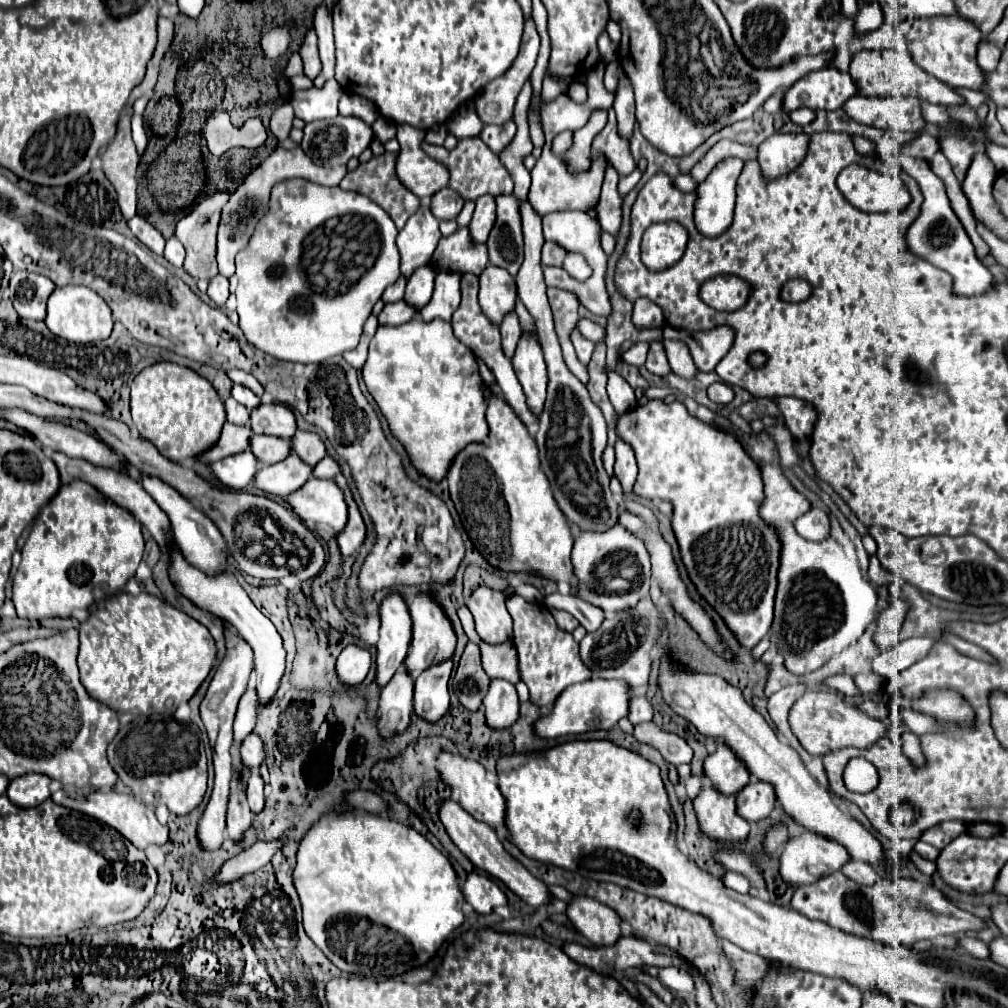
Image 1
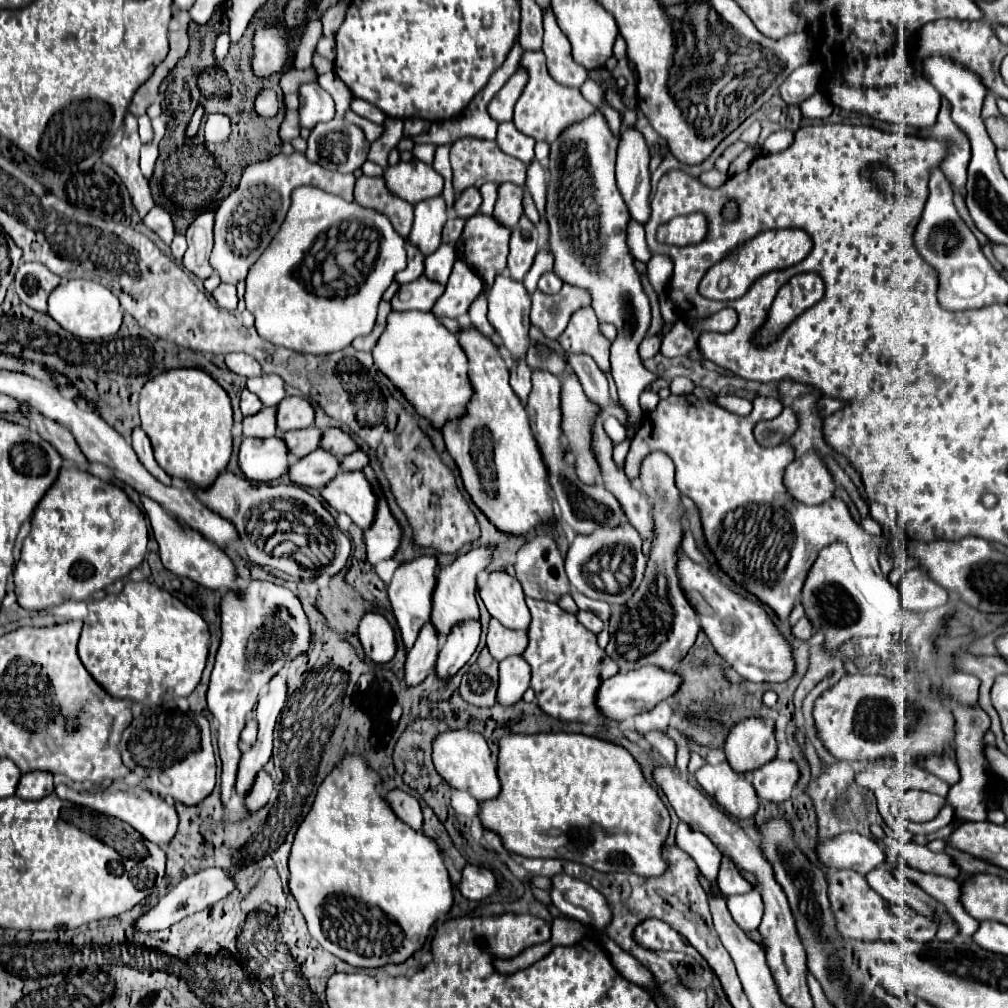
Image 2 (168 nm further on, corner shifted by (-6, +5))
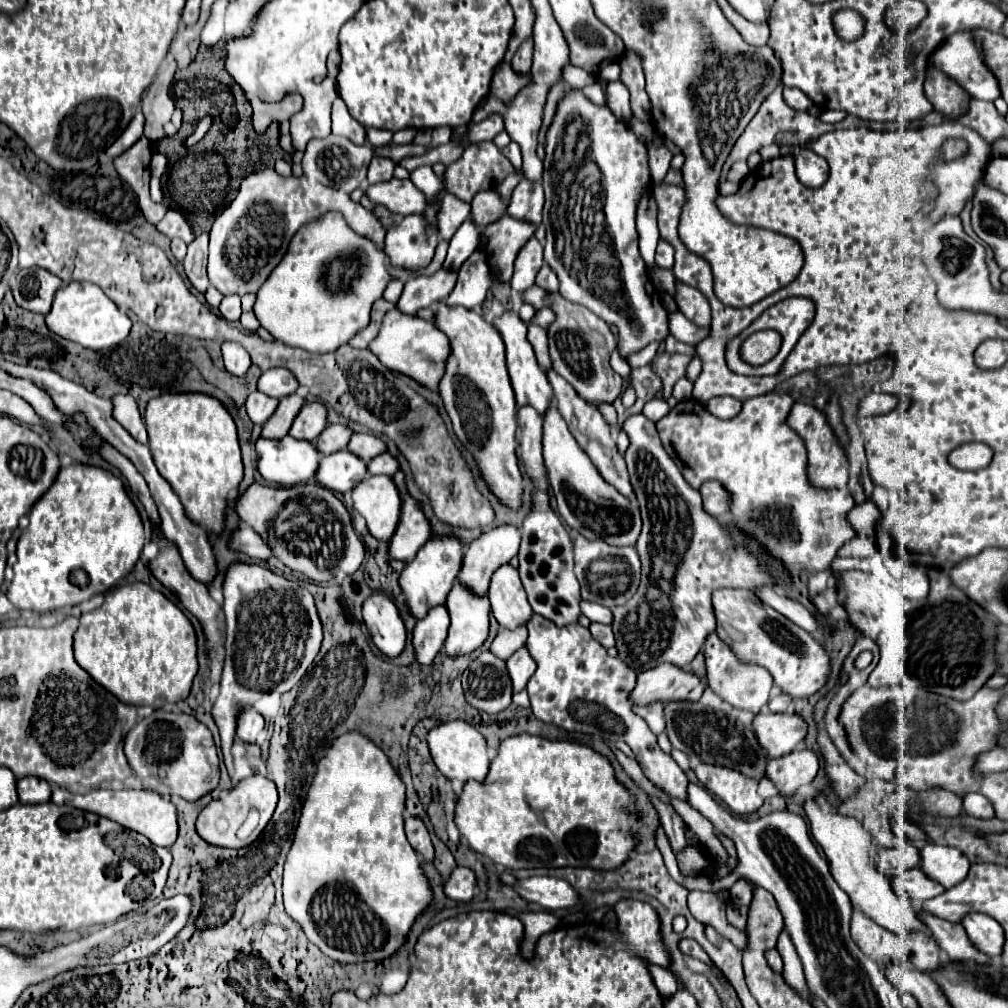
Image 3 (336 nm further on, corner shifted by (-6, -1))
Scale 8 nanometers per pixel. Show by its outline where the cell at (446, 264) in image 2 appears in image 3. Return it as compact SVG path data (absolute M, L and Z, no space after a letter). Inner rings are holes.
M467 219L467 221L457 229L457 233L451 237L449 253L447 253L447 259L445 259L445 263L443 263L443 269L455 273L455 271L461 267L461 263L479 247L479 241L481 241L481 233L479 233L477 227L473 225L473 221Z

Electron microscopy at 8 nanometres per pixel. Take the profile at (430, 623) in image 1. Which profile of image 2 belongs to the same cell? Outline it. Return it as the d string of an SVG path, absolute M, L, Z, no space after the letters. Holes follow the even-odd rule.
M483 545L477 549L471 549L465 555L459 555L451 565L439 571L437 575L437 587L433 593L433 611L431 611L431 621L435 629L439 631L439 637L445 637L453 625L465 621L465 619L479 619L479 607L477 607L477 577L485 567L493 561L495 547Z

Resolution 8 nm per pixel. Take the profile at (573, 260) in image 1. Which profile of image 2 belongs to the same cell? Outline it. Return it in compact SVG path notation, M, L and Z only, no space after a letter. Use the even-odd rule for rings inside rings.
M593 113L587 119L567 127L553 143L549 153L549 181L547 181L547 207L545 217L549 223L549 247L555 255L553 273L567 285L585 289L591 295L591 307L595 309L599 323L611 323L617 327L617 339L611 345L611 367L613 379L619 389L619 401L623 403L629 423L635 425L641 417L639 395L659 377L649 373L637 353L639 343L645 339L651 325L651 305L643 291L641 275L635 269L635 257L627 247L627 225L629 211L615 183L615 157L617 157L619 137L611 133L607 119L601 113Z

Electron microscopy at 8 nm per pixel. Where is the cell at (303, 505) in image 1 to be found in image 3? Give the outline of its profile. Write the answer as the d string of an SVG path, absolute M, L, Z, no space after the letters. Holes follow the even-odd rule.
M389 475L365 477L351 489L353 509L365 517L369 533L387 541L399 521L399 493Z

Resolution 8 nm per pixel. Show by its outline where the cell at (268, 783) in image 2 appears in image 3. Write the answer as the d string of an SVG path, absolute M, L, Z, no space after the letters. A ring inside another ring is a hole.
M251 775L243 781L239 781L239 785L221 795L217 801L211 801L199 815L197 819L197 833L213 845L219 847L245 847L249 843L253 843L259 833L263 831L263 827L269 823L273 811L277 805L277 789L275 783L269 781L263 775Z

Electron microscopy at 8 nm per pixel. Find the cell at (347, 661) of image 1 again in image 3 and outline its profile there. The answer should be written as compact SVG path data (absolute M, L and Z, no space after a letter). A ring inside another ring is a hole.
M373 593L363 603L363 621L367 625L371 641L383 655L393 659L403 651L407 637L405 625L395 603L387 595Z

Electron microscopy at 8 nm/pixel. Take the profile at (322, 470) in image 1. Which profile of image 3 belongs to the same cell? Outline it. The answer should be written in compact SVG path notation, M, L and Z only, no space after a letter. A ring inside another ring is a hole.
M381 453L367 463L369 475L393 475L397 471L397 461L389 453Z

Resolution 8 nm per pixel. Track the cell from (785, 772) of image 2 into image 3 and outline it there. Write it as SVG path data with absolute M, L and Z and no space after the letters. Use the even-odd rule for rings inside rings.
M799 749L783 757L771 759L765 777L777 787L779 795L791 797L801 785L809 785L819 771L819 759L813 751Z

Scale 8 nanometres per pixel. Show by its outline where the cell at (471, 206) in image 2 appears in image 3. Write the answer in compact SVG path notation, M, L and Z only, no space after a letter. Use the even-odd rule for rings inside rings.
M493 189L479 191L471 201L471 219L477 229L485 229L489 223L497 221L503 215L507 201L503 201Z

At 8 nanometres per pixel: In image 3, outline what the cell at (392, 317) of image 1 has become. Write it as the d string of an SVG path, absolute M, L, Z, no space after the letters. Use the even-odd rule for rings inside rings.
M439 269L435 275L417 275L405 283L403 295L397 301L397 309L415 315L419 309L431 307L437 301L445 301L455 287L455 273Z

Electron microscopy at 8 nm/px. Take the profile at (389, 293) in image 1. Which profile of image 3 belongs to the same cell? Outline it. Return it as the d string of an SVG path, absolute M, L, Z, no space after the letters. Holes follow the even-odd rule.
M421 215L401 217L395 229L389 229L385 235L385 253L393 267L417 273L431 263L439 235L435 229L423 225Z

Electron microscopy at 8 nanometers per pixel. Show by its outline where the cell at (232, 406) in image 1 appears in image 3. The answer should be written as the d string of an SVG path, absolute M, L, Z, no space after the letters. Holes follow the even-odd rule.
M255 391L255 393L251 393L251 395L247 397L245 409L247 409L247 415L249 415L249 419L251 419L253 423L263 425L263 423L267 421L267 417L271 417L271 413L277 409L277 403L279 403L277 399L267 397L267 395Z

